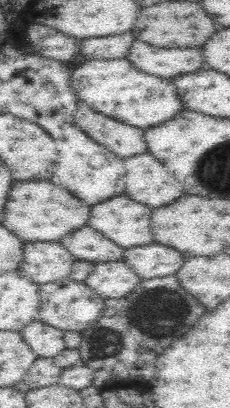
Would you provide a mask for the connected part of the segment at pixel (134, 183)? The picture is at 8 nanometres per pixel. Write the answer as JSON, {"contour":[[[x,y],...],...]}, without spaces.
{"contour":[[[151,154],[125,159],[127,190],[125,196],[153,210],[183,196],[181,184]]]}

